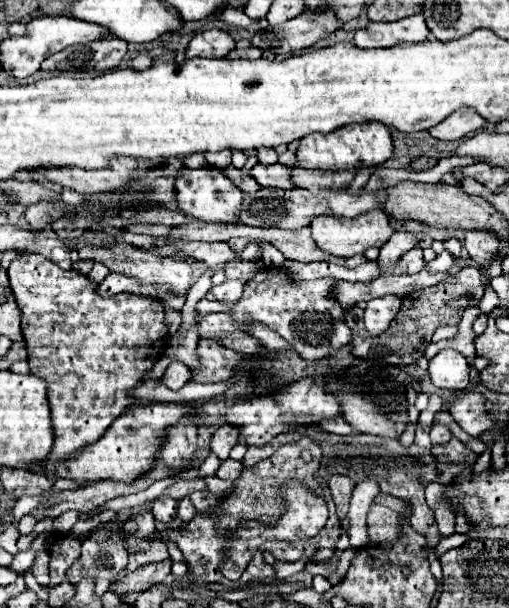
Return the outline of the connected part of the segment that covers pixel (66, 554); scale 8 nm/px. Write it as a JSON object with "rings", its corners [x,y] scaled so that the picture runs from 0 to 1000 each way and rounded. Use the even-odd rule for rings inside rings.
{"rings":[[[106,878],[98,898],[98,964],[118,961],[126,941],[153,921],[157,914],[157,888],[141,885],[138,878]],[[106,944],[114,951],[106,951]]]}

